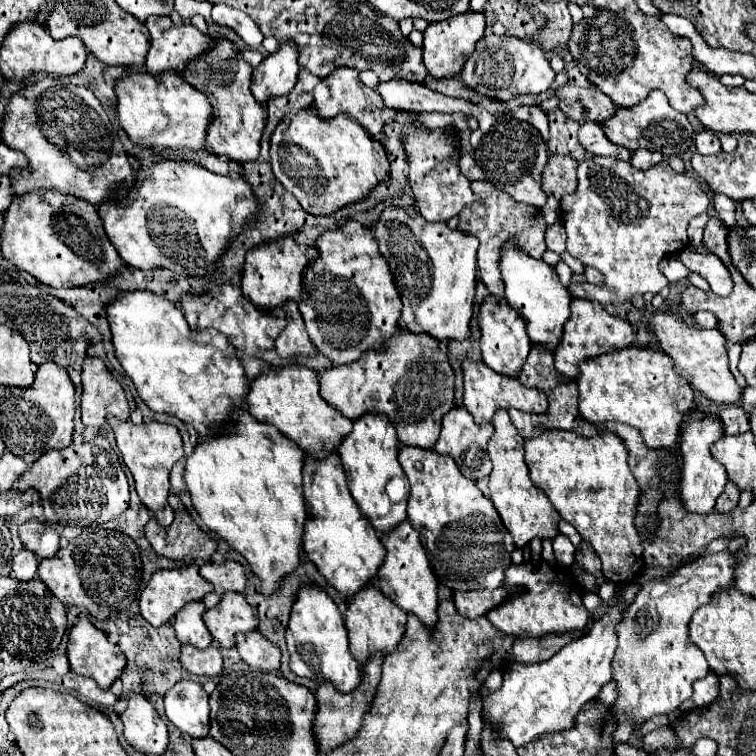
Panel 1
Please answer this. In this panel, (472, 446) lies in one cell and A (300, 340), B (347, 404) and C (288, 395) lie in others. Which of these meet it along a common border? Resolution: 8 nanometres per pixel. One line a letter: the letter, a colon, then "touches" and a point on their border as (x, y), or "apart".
A: apart
B: touches (441, 425)
C: apart

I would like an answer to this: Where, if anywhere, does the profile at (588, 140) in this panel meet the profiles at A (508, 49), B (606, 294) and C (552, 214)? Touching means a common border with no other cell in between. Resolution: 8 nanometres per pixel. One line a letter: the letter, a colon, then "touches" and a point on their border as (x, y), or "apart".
A: apart
B: touches (608, 156)
C: apart

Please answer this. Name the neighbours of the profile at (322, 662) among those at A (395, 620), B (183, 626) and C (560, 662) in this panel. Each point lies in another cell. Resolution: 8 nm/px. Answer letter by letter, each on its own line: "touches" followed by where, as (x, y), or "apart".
A: touches (348, 644)
B: apart
C: apart

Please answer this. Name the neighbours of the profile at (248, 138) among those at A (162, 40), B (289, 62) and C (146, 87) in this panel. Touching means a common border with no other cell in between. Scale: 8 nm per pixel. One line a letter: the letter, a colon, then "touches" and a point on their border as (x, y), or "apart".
A: touches (196, 56)
B: touches (251, 91)
C: touches (208, 101)

